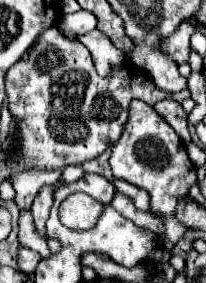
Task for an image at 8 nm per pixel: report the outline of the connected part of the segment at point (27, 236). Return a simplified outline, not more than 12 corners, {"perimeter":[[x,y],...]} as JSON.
{"perimeter":[[21,210],[17,240],[47,258],[45,236],[37,232],[31,210]]}

